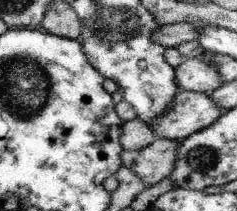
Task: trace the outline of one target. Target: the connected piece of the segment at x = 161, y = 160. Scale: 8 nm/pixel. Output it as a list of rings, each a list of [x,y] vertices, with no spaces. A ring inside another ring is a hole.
[[[157,138],[137,151],[129,169],[145,186],[153,186],[171,172],[177,145],[175,140]]]

